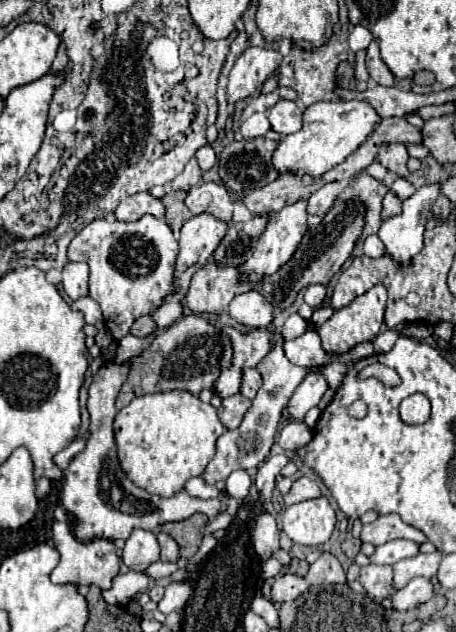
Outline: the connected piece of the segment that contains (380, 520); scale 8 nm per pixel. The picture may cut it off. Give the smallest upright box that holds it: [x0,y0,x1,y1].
[360,514,426,546]

